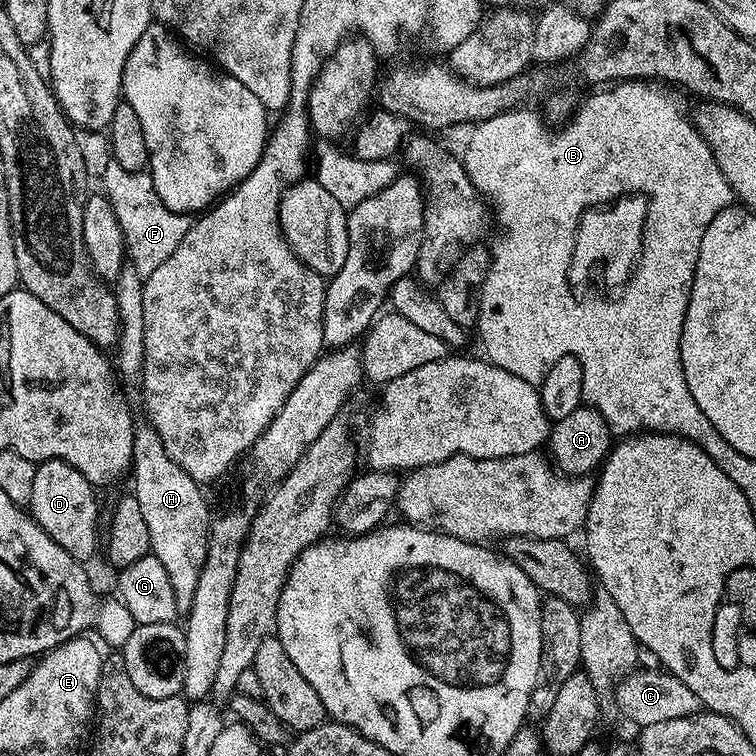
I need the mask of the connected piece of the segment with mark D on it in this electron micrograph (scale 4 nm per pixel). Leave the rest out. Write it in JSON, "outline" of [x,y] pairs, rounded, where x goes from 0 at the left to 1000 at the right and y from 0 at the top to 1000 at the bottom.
{"outline":[[[60,608],[49,612],[45,627],[45,649],[40,652],[36,676],[101,741],[116,743],[127,730],[127,687],[132,677],[127,673],[128,647],[98,616],[86,608]]]}

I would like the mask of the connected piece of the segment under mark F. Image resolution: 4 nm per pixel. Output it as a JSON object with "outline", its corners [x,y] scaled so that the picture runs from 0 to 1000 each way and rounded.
{"outline":[[[142,213],[135,233],[136,253],[148,270],[152,286],[161,299],[167,336],[172,349],[197,365],[235,328],[253,296],[245,282],[226,279],[209,259],[201,233],[194,228],[172,226],[153,213]]]}

